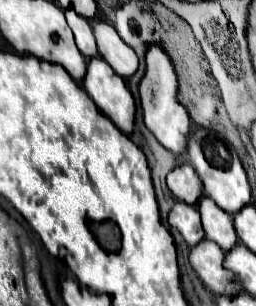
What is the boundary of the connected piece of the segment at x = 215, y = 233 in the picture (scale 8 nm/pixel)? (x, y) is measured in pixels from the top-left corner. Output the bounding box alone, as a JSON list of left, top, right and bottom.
[197,197,237,251]

